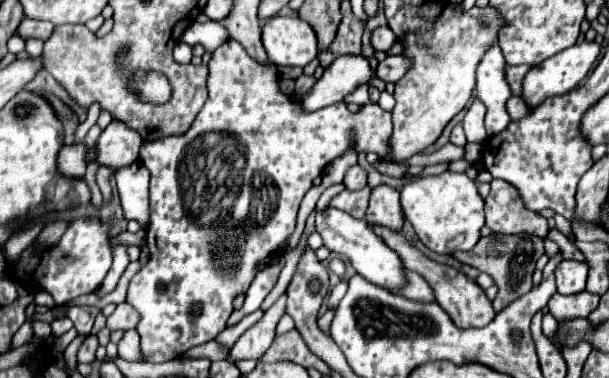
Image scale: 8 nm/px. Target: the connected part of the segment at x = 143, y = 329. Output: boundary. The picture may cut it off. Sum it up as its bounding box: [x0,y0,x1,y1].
[126,40,392,362]

